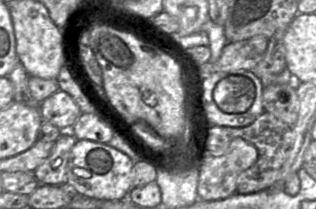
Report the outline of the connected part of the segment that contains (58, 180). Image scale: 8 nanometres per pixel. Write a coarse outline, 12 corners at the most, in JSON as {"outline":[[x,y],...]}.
{"outline":[[70,131],[55,141],[34,170],[39,184],[64,186],[71,149]]}

